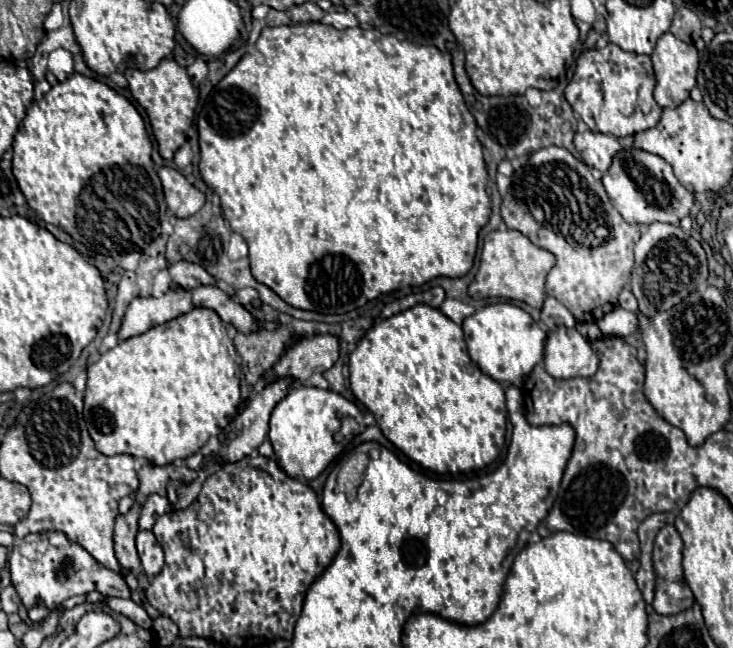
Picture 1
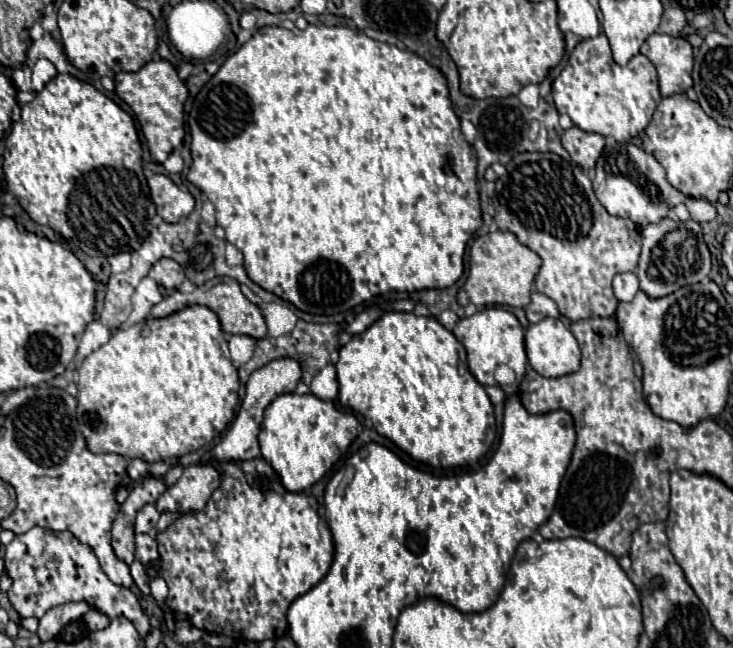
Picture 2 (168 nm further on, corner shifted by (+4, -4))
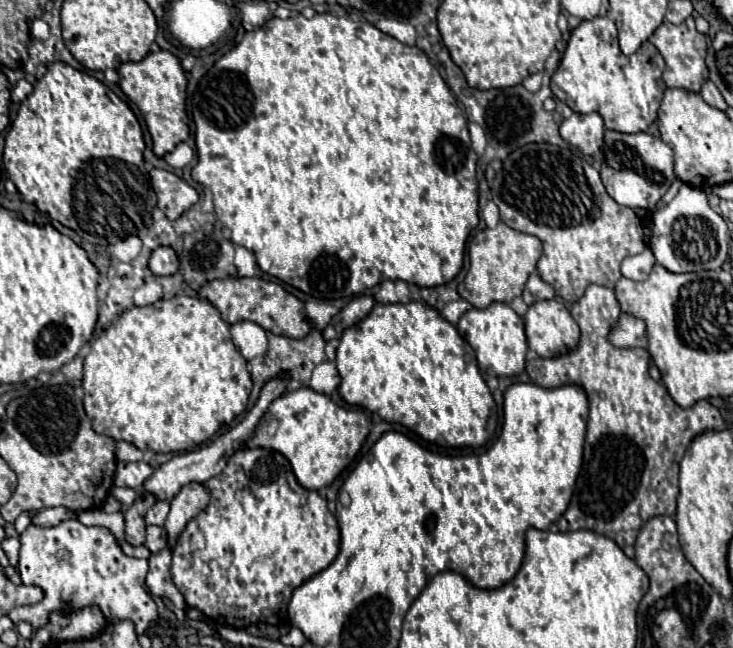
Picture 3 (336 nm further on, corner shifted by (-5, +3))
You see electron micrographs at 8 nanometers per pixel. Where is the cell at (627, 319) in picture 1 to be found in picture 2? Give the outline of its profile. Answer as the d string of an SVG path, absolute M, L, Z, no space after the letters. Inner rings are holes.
M670 217L660 219L660 223L650 223L640 229L642 235L642 255L638 263L638 279L640 289L650 297L664 297L674 293L680 287L692 285L708 277L712 261L710 251L702 237L694 231L704 231L702 225L694 219L688 221L674 221Z

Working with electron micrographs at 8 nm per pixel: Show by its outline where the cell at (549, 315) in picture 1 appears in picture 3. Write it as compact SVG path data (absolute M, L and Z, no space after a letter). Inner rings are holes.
M535 272L535 274L529 276L529 280L525 284L525 292L523 292L521 298L525 300L527 306L531 306L531 304L535 304L539 300L553 300L555 298L555 290L547 282L543 282L541 276Z

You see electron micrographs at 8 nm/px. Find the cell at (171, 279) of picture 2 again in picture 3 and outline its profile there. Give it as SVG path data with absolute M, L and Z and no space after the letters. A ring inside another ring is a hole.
M161 246L157 248L151 258L149 258L149 270L155 274L155 276L169 276L169 274L175 274L179 270L179 258L175 254L173 248L169 246Z

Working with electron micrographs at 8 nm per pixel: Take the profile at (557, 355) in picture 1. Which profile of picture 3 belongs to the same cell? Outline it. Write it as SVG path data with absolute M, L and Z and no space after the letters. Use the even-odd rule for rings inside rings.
M541 300L525 314L529 348L541 358L555 358L571 352L579 342L579 326L563 302Z

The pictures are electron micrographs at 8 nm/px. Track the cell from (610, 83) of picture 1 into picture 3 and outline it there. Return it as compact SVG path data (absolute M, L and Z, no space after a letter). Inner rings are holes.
M599 16L595 20L583 20L571 32L565 56L563 56L557 72L551 78L551 90L561 102L565 102L577 114L591 114L591 112L601 114L605 120L605 128L609 128L609 130L625 132L625 134L647 132L649 126L653 124L653 120L657 118L657 110L663 100L663 90L667 88L661 78L663 68L665 68L665 60L651 42L643 42L635 54L625 56L619 50L617 30L615 30L613 20L609 20L607 16L603 16L603 18Z

